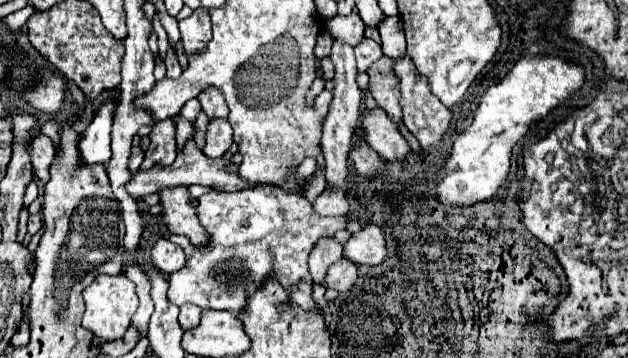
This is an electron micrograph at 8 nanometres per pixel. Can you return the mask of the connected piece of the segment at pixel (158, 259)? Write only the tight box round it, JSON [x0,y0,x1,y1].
[151,239,187,275]

